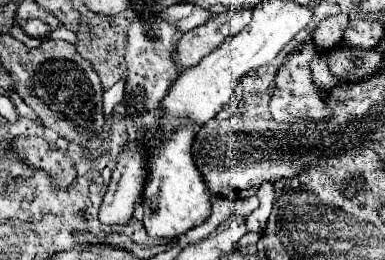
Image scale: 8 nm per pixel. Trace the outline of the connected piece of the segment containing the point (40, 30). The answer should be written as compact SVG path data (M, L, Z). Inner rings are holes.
M30 19L30 21L22 21L22 29L34 39L42 39L46 35L46 31L48 31L48 25L44 25L38 19Z

